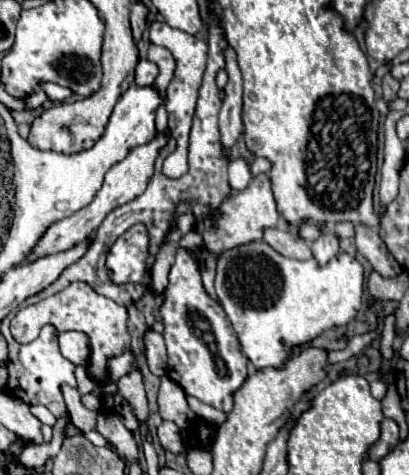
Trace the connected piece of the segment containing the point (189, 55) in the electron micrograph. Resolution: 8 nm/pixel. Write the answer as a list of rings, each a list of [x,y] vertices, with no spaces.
[[[151,23],[149,27],[149,39],[155,45],[163,45],[167,47],[175,61],[177,61],[177,69],[175,69],[175,77],[167,87],[167,113],[169,113],[169,131],[177,141],[177,149],[175,153],[169,155],[163,162],[162,172],[169,178],[177,179],[188,171],[188,147],[189,147],[189,131],[191,131],[191,123],[193,123],[193,115],[195,115],[195,103],[197,103],[197,87],[201,87],[201,79],[205,73],[205,63],[207,63],[207,43],[197,39],[195,35],[189,35],[185,31],[173,29],[167,23]]]

